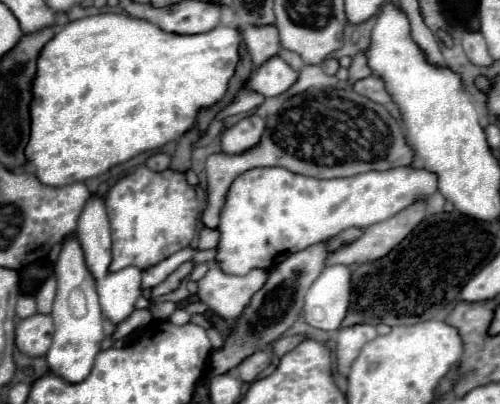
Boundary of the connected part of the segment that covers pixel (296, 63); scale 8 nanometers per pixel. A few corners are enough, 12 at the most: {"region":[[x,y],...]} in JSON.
{"region":[[279,50],[281,56],[293,70],[303,68],[301,60],[295,52]]}

